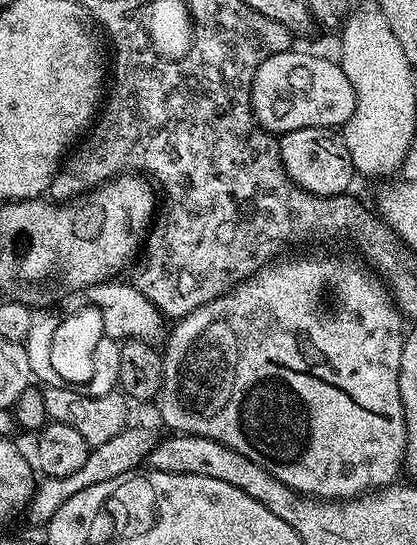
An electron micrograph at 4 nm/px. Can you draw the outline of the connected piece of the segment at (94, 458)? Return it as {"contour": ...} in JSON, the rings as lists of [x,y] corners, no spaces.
{"contour":[[[125,427],[114,437],[110,437],[110,441],[102,441],[102,445],[91,448],[82,469],[70,473],[70,477],[41,478],[37,482],[36,492],[28,500],[26,516],[34,526],[43,528],[52,520],[54,513],[58,513],[58,509],[62,509],[62,505],[66,505],[66,501],[74,497],[74,493],[82,493],[82,489],[90,489],[90,485],[98,485],[98,481],[110,481],[110,477],[137,470],[147,460],[157,441],[158,435],[148,427]]]}

